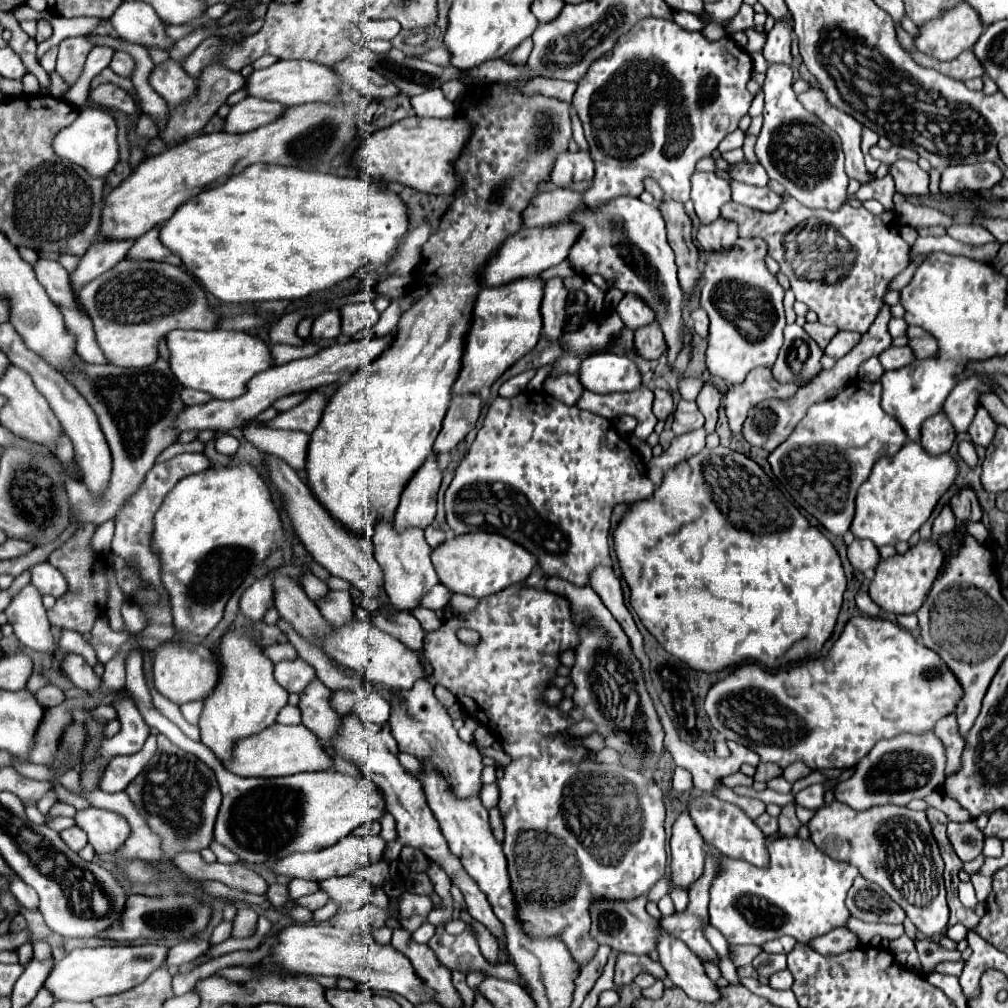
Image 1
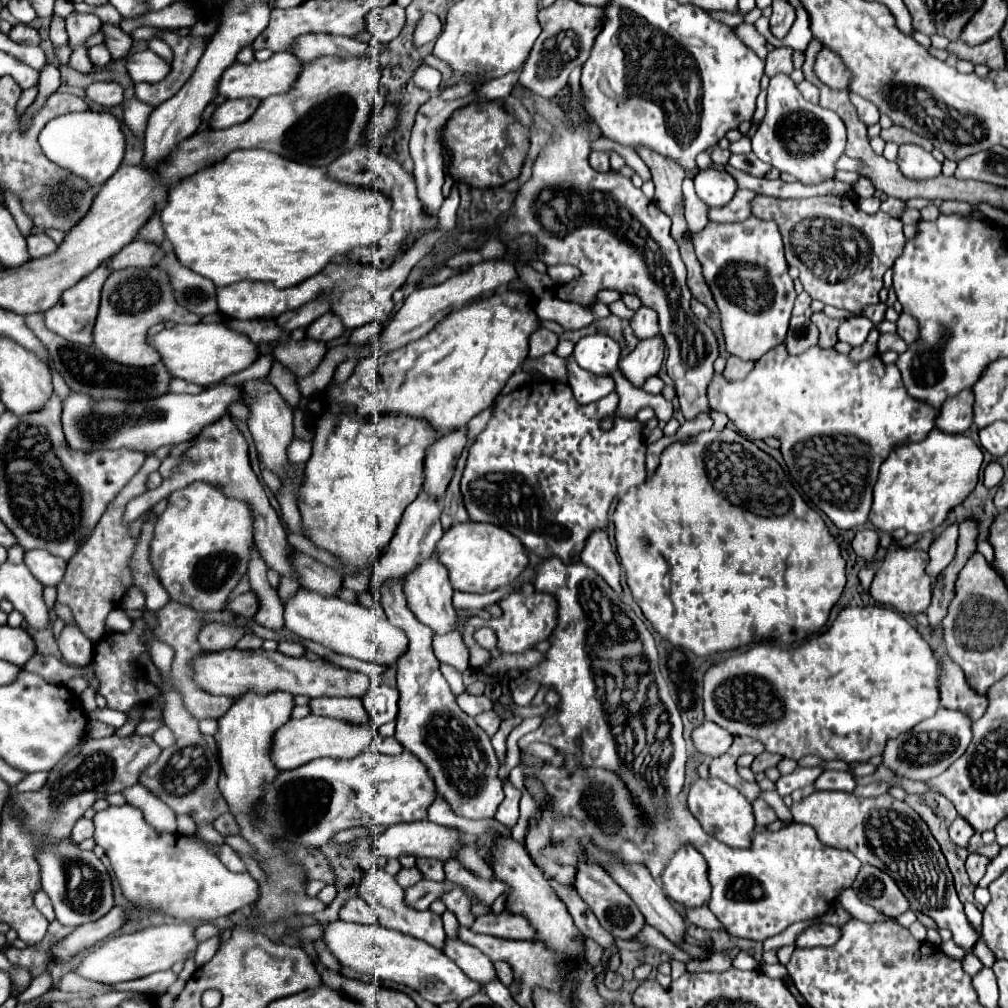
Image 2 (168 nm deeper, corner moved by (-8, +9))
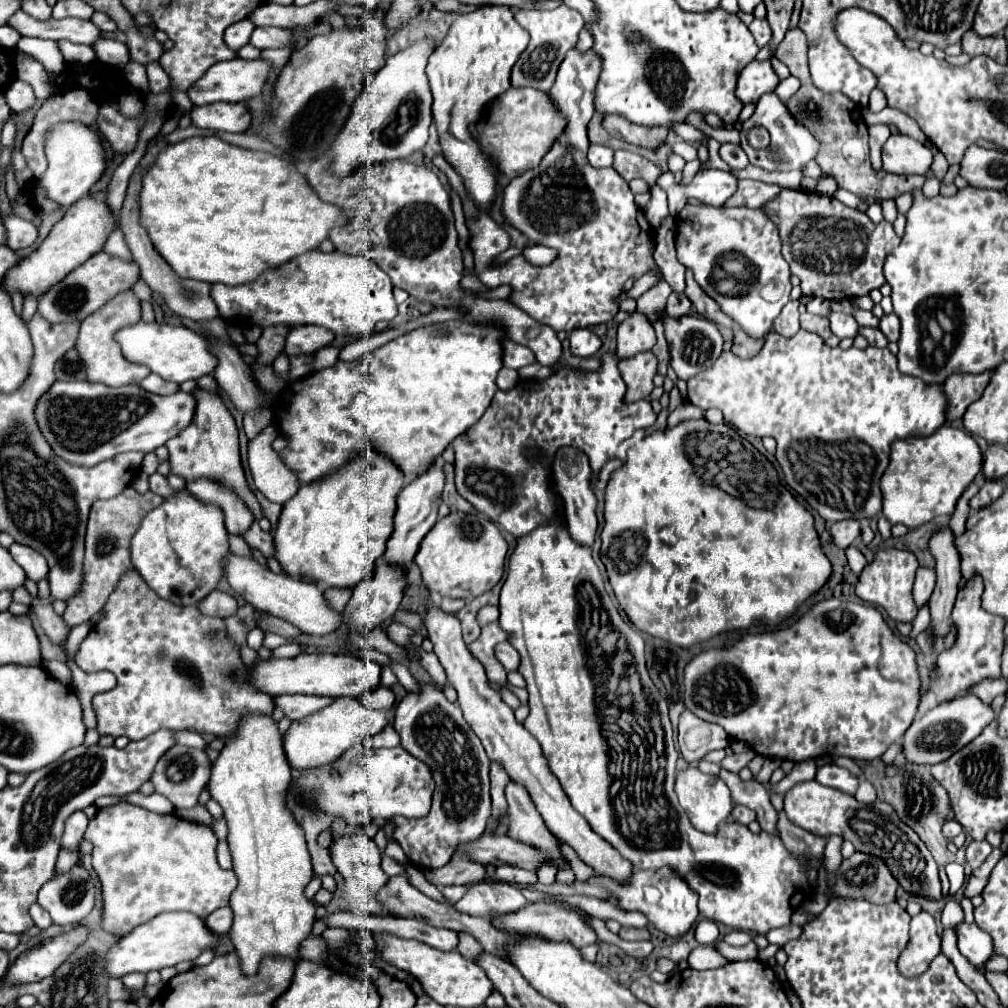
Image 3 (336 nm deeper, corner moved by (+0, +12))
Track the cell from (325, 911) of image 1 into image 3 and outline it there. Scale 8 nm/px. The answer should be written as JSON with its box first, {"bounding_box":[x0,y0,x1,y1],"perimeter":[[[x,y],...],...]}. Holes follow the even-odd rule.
{"bounding_box":[209,715,315,975],"perimeter":[[[245,715],[237,733],[231,737],[231,741],[225,743],[217,761],[213,763],[209,791],[211,799],[215,799],[223,807],[223,817],[229,825],[227,841],[233,855],[233,871],[239,879],[239,885],[231,897],[231,909],[235,913],[235,919],[229,937],[241,961],[241,971],[247,975],[257,973],[263,957],[289,957],[293,961],[299,961],[301,941],[311,935],[311,927],[315,921],[315,905],[303,895],[307,883],[313,879],[313,867],[305,845],[303,829],[295,821],[293,811],[287,807],[285,795],[289,783],[291,767],[283,751],[281,735],[271,715]]]}

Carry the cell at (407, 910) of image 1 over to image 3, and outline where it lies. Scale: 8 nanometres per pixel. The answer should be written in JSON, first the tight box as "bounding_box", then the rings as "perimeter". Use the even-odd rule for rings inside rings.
{"bounding_box":[455,879,527,919],"perimeter":[[[487,879],[485,883],[471,885],[467,895],[455,903],[455,909],[475,917],[493,919],[497,915],[521,911],[525,905],[527,899],[521,895],[519,887]]]}

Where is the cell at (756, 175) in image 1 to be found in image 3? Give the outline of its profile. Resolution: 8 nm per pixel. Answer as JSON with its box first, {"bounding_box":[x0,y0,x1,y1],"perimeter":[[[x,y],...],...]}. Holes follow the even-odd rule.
{"bounding_box":[719,143,749,169],"perimeter":[[[721,143],[719,157],[721,157],[731,169],[743,169],[743,167],[749,165],[745,151],[743,151],[739,145],[735,145],[735,143]]]}

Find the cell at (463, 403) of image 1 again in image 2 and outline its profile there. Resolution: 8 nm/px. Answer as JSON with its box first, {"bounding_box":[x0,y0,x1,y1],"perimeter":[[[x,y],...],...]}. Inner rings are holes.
{"bounding_box":[423,428,467,498],"perimeter":[[[457,428],[451,430],[449,434],[439,436],[435,444],[427,448],[423,492],[437,498],[445,494],[445,488],[453,478],[457,458],[465,448],[465,444],[467,444],[467,428]]]}

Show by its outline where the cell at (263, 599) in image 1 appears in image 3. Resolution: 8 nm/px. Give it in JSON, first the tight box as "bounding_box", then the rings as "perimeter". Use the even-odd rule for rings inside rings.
{"bounding_box":[199,591,237,617],"perimeter":[[[211,591],[205,599],[199,601],[199,611],[207,617],[231,617],[237,611],[237,603],[231,595],[223,593],[223,591]]]}

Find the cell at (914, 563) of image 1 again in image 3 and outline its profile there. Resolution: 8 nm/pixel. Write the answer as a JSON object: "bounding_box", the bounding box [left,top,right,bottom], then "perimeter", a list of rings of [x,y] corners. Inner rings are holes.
{"bounding_box":[855,549,919,623],"perimeter":[[[879,549],[875,553],[875,559],[869,565],[865,565],[865,569],[859,573],[859,579],[855,583],[855,593],[859,599],[863,599],[871,605],[883,607],[893,621],[911,623],[917,615],[917,607],[911,597],[911,587],[913,587],[917,567],[919,567],[919,563],[917,563],[915,555],[909,551]]]}

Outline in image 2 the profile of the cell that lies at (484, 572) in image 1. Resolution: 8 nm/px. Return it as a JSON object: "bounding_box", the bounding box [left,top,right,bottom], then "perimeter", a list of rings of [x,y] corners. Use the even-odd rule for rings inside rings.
{"bounding_box":[437,522,529,592],"perimeter":[[[463,522],[451,526],[437,542],[439,560],[449,570],[449,580],[455,590],[461,592],[491,592],[495,588],[511,584],[527,566],[529,558],[525,546],[517,536],[483,522]]]}

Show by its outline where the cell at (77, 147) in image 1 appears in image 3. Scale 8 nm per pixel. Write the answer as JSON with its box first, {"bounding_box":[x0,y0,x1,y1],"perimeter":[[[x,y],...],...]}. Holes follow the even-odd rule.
{"bounding_box":[37,121,105,209],"perimeter":[[[75,121],[55,125],[49,131],[45,153],[47,153],[49,167],[37,179],[37,185],[45,191],[47,199],[55,201],[63,209],[71,207],[75,201],[85,197],[87,191],[101,179],[105,171],[105,153],[103,153],[99,137],[91,131],[91,127],[75,123]]]}

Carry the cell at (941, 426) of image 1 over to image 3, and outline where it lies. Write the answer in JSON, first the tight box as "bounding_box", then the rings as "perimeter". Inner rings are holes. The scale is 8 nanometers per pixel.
{"bounding_box":[943,371,991,421],"perimeter":[[[991,371],[977,373],[977,375],[973,375],[973,373],[953,373],[953,377],[949,377],[943,383],[943,389],[949,397],[947,419],[949,421],[961,419],[965,415],[967,407],[981,397],[989,379],[991,379]]]}

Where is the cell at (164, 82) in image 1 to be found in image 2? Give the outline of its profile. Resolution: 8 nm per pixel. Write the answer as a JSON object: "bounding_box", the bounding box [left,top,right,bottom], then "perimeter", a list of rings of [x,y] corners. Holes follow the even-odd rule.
{"bounding_box":[127,50,171,82],"perimeter":[[[151,50],[127,58],[127,70],[135,82],[161,82],[171,72],[171,64]]]}

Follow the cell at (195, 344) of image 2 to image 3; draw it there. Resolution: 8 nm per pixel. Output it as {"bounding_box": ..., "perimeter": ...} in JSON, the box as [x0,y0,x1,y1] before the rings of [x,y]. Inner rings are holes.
{"bounding_box":[115,321,217,383],"perimeter":[[[137,321],[135,325],[127,325],[115,333],[115,341],[119,343],[123,357],[137,365],[145,365],[151,373],[157,373],[165,381],[183,383],[187,379],[197,379],[201,375],[213,373],[217,365],[217,357],[209,351],[209,343],[197,335],[195,331],[183,325],[169,325],[169,323],[145,323]]]}

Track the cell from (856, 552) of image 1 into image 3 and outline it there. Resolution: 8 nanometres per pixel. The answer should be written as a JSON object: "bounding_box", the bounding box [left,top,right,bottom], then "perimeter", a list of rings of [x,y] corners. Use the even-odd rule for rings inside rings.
{"bounding_box":[831,519,861,549],"perimeter":[[[845,519],[831,525],[833,543],[841,549],[847,549],[859,535],[861,535],[861,529],[859,529],[859,521],[855,519]]]}

